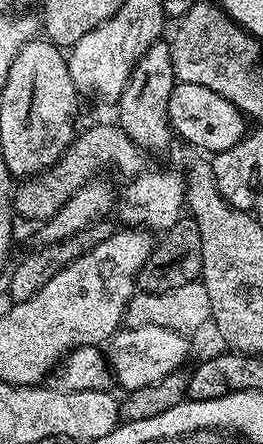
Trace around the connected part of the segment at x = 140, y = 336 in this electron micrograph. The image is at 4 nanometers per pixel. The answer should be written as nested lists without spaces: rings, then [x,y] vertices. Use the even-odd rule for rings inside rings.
[[[142,325],[141,327],[125,326],[112,336],[106,347],[108,366],[112,368],[115,382],[124,389],[145,387],[162,381],[162,377],[170,377],[170,373],[181,370],[188,359],[187,334],[171,331],[158,325]]]

